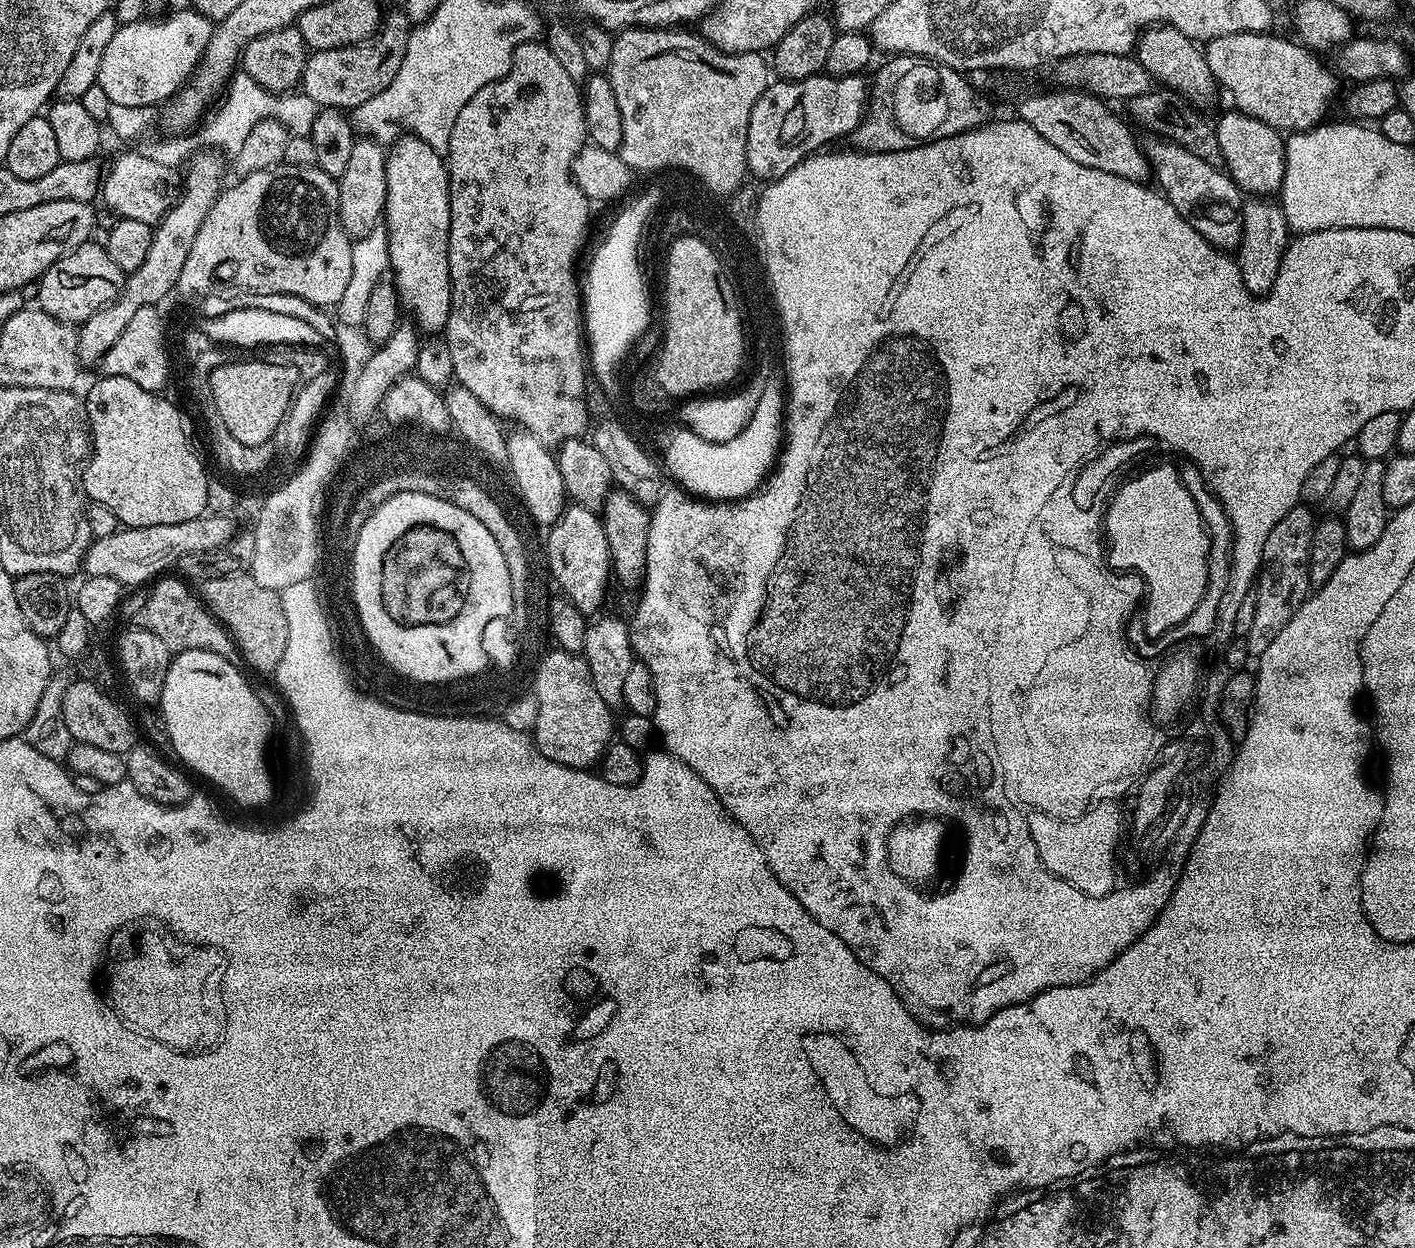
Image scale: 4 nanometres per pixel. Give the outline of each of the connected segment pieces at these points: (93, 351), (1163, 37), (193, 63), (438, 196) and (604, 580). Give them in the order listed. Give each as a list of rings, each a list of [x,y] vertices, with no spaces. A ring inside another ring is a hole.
[[[203,152],[190,164],[182,178],[182,191],[177,197],[171,210],[164,219],[155,225],[152,241],[148,247],[146,258],[138,270],[127,273],[124,289],[114,302],[107,304],[102,310],[95,312],[89,320],[79,325],[76,337],[78,338],[78,358],[81,365],[99,365],[103,361],[106,350],[118,342],[122,330],[126,330],[126,322],[131,322],[137,310],[159,305],[159,300],[167,292],[176,292],[176,283],[182,274],[182,266],[186,266],[186,254],[190,254],[190,246],[206,218],[214,202],[220,195],[224,181],[223,157],[216,152]]]
[[[1157,24],[1144,29],[1136,42],[1134,55],[1140,65],[1152,75],[1153,81],[1165,89],[1177,92],[1193,105],[1204,106],[1202,104],[1210,103],[1218,93],[1218,85],[1204,57],[1203,47],[1182,34],[1182,30],[1178,30],[1173,24]]]
[[[185,6],[181,12],[170,12],[159,18],[145,18],[133,24],[121,24],[117,27],[114,38],[110,41],[110,47],[102,54],[102,66],[96,79],[102,90],[106,90],[106,95],[112,104],[147,108],[160,103],[163,105],[188,83],[192,73],[200,65],[200,60],[212,37],[213,21],[207,20],[202,13],[191,6]]]
[[[416,137],[397,138],[391,141],[386,152],[384,181],[386,182],[386,202],[382,224],[388,229],[388,268],[396,275],[396,278],[394,277],[396,295],[399,296],[399,303],[405,309],[408,307],[412,311],[413,318],[411,319],[421,333],[439,333],[448,320],[452,301],[452,283],[448,265],[450,190],[448,189],[448,166],[445,157]]]
[[[575,502],[569,503],[565,507],[563,514],[550,525],[546,537],[547,562],[551,579],[555,581],[555,587],[562,590],[568,601],[578,610],[585,614],[591,612],[599,613],[600,607],[604,604],[604,595],[608,592],[608,580],[610,584],[610,573],[612,570],[612,559],[610,550],[606,542],[606,530],[603,519],[593,509],[582,506]]]

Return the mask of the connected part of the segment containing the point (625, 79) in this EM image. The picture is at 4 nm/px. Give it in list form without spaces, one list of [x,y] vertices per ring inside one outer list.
[[[669,26],[666,28],[625,28],[613,39],[610,66],[606,70],[610,78],[610,86],[614,86],[614,95],[618,97],[618,110],[622,114],[622,142],[618,155],[630,169],[640,172],[643,168],[655,168],[656,165],[682,164],[695,169],[713,188],[726,192],[736,192],[748,172],[746,162],[746,132],[750,130],[750,110],[754,110],[754,102],[762,98],[762,94],[770,83],[770,64],[758,52],[721,52],[709,44],[703,36],[695,31],[683,32],[683,27]]]

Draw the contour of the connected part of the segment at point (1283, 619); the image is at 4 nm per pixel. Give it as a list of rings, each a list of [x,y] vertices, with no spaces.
[[[1301,502],[1270,530],[1270,538],[1266,538],[1266,550],[1262,550],[1262,564],[1260,574],[1254,585],[1256,605],[1254,606],[1254,623],[1250,626],[1250,634],[1246,637],[1246,644],[1258,658],[1278,638],[1278,630],[1294,618],[1294,614],[1304,604],[1310,595],[1310,581],[1308,578],[1308,563],[1310,562],[1310,542],[1314,542],[1314,530],[1318,523],[1309,505]]]

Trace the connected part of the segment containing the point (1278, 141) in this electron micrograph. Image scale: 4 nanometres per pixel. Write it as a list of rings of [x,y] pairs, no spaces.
[[[1239,110],[1224,112],[1215,121],[1223,167],[1244,194],[1276,194],[1283,186],[1285,137],[1279,128]]]

